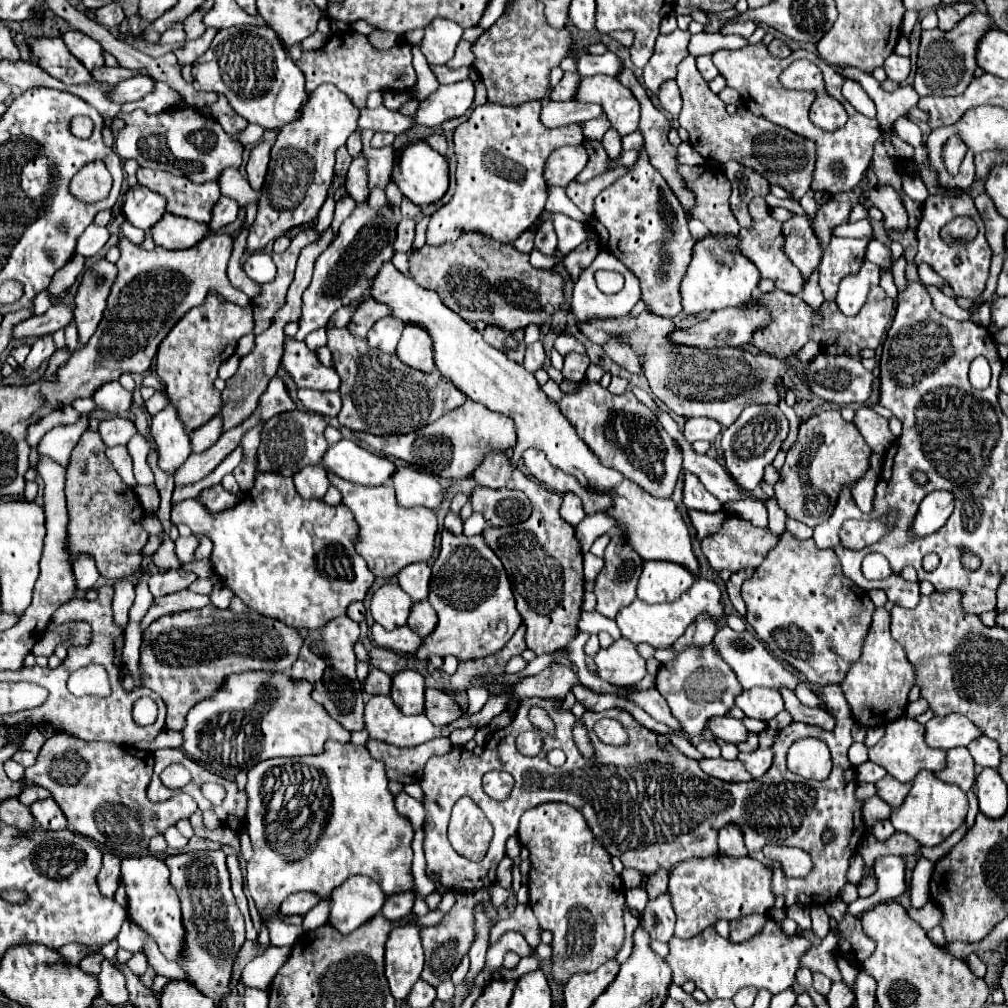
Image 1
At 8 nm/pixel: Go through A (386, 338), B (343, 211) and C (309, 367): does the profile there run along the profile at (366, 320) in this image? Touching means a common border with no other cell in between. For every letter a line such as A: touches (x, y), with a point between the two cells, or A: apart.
A: touches (375, 322)
B: apart
C: apart

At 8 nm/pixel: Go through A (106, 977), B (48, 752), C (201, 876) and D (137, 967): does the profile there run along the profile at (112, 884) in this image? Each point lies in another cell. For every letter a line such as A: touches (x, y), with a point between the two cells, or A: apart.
A: apart
B: touches (113, 850)
C: apart
D: apart

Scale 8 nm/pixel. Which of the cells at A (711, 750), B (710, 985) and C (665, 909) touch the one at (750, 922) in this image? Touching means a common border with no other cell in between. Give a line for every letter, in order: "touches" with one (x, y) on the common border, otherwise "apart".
A: apart
B: touches (751, 937)
C: apart

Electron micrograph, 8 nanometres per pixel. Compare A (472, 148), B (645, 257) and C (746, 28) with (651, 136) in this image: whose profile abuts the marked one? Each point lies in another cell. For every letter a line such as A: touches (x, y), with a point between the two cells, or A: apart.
A: apart
B: touches (665, 180)
C: apart

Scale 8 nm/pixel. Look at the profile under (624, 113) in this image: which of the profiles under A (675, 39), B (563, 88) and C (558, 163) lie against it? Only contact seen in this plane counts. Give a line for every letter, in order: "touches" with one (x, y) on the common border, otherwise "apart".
A: apart
B: touches (577, 87)
C: apart

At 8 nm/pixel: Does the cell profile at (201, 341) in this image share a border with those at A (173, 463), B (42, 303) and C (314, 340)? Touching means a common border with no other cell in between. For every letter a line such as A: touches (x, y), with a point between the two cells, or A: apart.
A: touches (178, 417)
B: apart
C: apart

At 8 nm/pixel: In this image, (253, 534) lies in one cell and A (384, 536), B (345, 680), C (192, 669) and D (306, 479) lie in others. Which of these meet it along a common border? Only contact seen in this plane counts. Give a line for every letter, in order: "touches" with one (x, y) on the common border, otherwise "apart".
A: touches (354, 540)
B: touches (328, 620)
C: touches (274, 619)
D: touches (302, 496)

